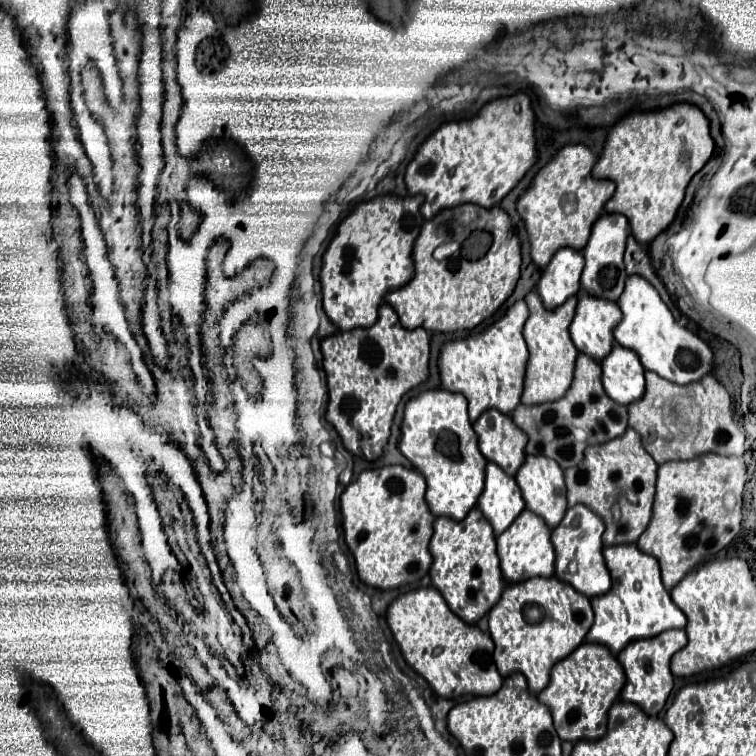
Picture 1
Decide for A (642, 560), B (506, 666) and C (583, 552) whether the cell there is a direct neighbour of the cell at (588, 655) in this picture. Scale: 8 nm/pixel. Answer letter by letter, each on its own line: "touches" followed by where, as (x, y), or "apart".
A: touches (602, 645)
B: touches (554, 666)
C: apart

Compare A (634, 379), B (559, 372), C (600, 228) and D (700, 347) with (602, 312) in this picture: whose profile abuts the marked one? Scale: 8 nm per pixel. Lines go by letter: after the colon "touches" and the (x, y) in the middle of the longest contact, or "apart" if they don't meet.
A: touches (609, 353)
B: touches (571, 323)
C: touches (598, 297)
D: touches (618, 321)

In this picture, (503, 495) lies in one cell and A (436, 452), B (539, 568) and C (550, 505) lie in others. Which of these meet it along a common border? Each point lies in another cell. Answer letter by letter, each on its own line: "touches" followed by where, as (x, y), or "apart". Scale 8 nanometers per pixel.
A: touches (484, 484)
B: touches (512, 522)
C: touches (520, 491)

